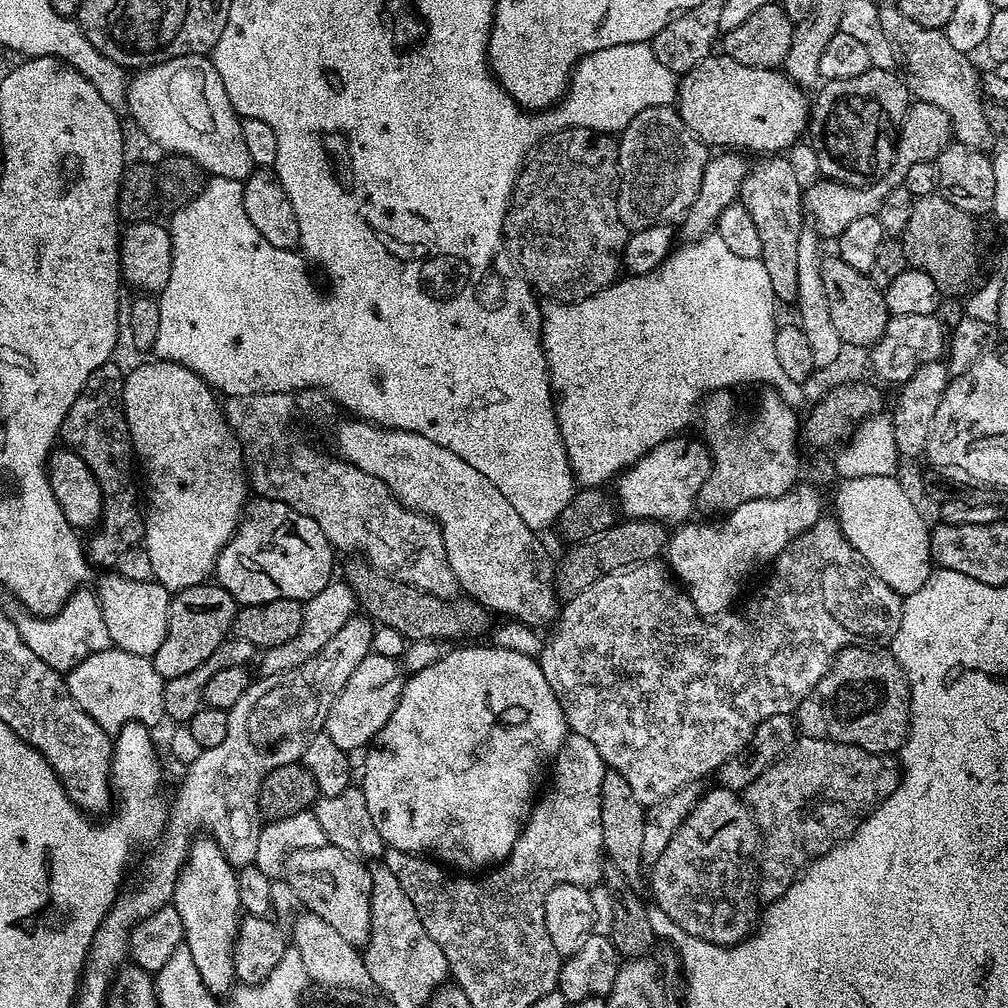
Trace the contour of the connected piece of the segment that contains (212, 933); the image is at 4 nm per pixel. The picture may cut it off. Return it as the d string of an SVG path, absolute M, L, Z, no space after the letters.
M204 834L193 839L189 846L188 857L172 895L171 905L177 908L178 915L182 918L183 943L194 958L194 966L198 966L202 982L213 994L227 993L236 980L232 955L236 949L236 932L242 919L236 879L237 869L232 867L215 839Z

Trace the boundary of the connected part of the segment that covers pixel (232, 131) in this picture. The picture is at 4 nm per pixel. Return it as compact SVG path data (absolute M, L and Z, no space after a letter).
M207 55L179 56L141 68L131 77L127 90L127 115L132 115L137 126L158 147L164 148L160 150L174 156L189 156L209 177L221 176L229 182L244 182L253 174L254 165L242 138L242 118L236 113L236 108L226 94L226 86L222 86L222 78L218 78L218 70Z

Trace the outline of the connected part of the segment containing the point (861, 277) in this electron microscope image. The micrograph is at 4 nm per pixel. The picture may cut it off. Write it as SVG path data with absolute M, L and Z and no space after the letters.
M836 254L820 264L820 273L830 302L830 318L834 318L840 341L871 349L882 338L890 319L883 291L873 285L865 273L854 270L854 266L846 266Z

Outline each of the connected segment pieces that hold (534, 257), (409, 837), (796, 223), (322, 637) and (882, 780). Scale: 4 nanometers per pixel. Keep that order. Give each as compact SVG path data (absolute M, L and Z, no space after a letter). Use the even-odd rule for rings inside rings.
M561 128L545 136L525 160L504 220L504 247L520 275L537 293L545 292L553 301L574 304L608 288L621 275L626 233L616 209L618 162L617 141L593 128Z
M474 646L453 647L456 649L453 650L452 656L440 656L433 664L425 663L421 671L411 673L410 678L405 679L401 699L394 712L390 714L389 721L371 745L369 760L362 771L366 810L370 810L371 825L375 835L383 843L385 840L389 849L413 854L435 854L441 861L447 862L456 870L480 870L485 866L495 866L501 863L502 858L507 857L508 850L520 837L520 829L524 827L524 822L532 811L534 797L537 795L536 779L544 768L544 760L551 761L556 757L566 735L562 706L558 698L554 698L554 690L550 690L550 682L546 682L546 674L542 674L539 663L528 652L516 652L513 649L497 646L470 647Z
M780 154L773 155L771 158L760 158L757 164L751 165L748 177L742 182L739 203L744 204L750 214L751 221L754 222L755 229L758 230L759 241L761 242L761 254L759 260L766 266L766 274L770 274L770 286L774 290L777 301L781 305L791 305L798 294L798 254L802 237L800 231L806 228L806 213L802 199L802 184L796 177L796 168L785 157Z
M333 579L322 590L318 590L318 594L303 601L303 605L302 630L298 630L298 634L294 634L294 638L290 638L290 642L282 642L282 646L263 649L258 660L260 676L282 674L286 670L294 670L298 666L302 666L302 662L306 662L311 656L316 656L318 650L322 650L322 646L326 646L326 642L330 642L330 638L334 638L334 634L338 634L338 630L342 630L342 626L346 626L346 622L352 619L358 608L351 586L343 579Z
M801 735L792 747L775 760L750 786L744 789L742 799L752 814L756 831L762 841L764 861L758 864L756 895L761 905L774 903L791 886L793 880L812 861L853 836L868 813L887 798L902 779L902 768L897 757L883 752L867 752L856 744L843 744L837 740L823 740Z

